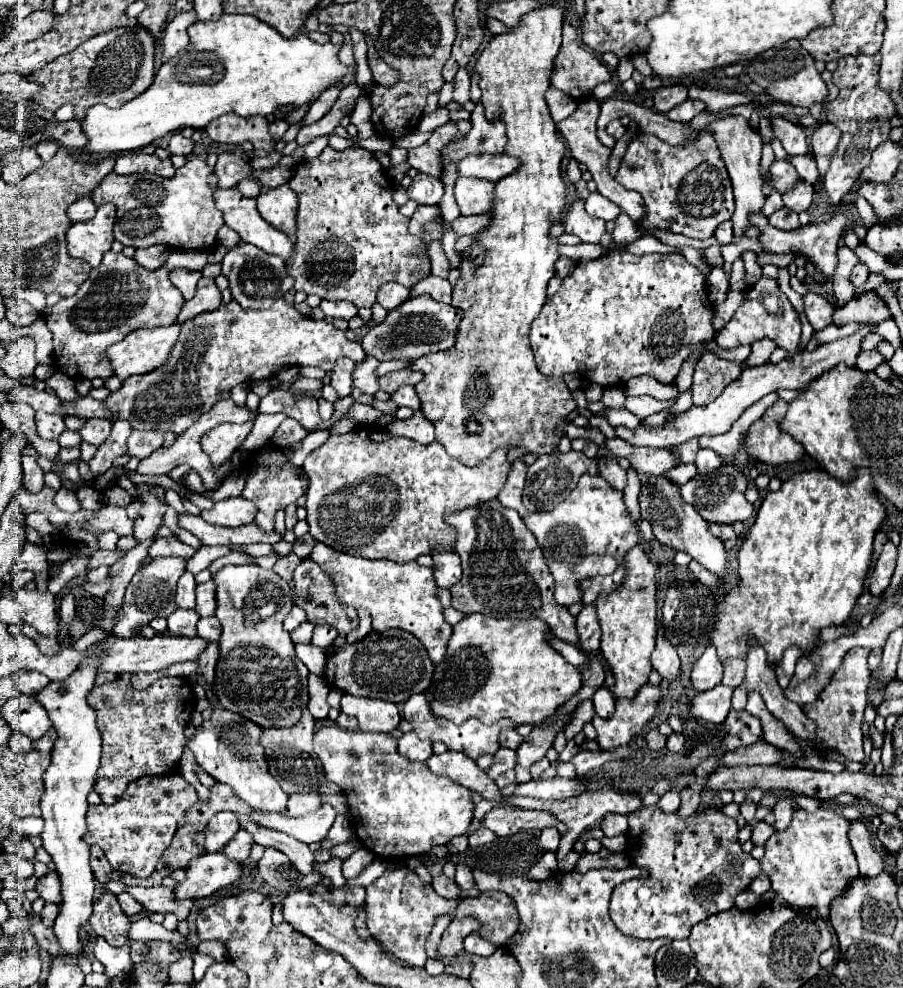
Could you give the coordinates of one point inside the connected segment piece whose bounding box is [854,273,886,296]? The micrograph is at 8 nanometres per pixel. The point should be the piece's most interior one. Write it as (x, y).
(875, 279)

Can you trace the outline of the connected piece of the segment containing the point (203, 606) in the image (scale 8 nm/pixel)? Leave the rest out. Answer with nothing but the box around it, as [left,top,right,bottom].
[196,580,216,616]

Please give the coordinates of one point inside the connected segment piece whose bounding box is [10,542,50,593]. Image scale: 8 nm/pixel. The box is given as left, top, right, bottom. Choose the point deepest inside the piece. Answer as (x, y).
(33, 557)

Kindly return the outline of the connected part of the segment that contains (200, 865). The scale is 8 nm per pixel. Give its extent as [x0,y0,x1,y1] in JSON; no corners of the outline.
[174,852,244,898]

